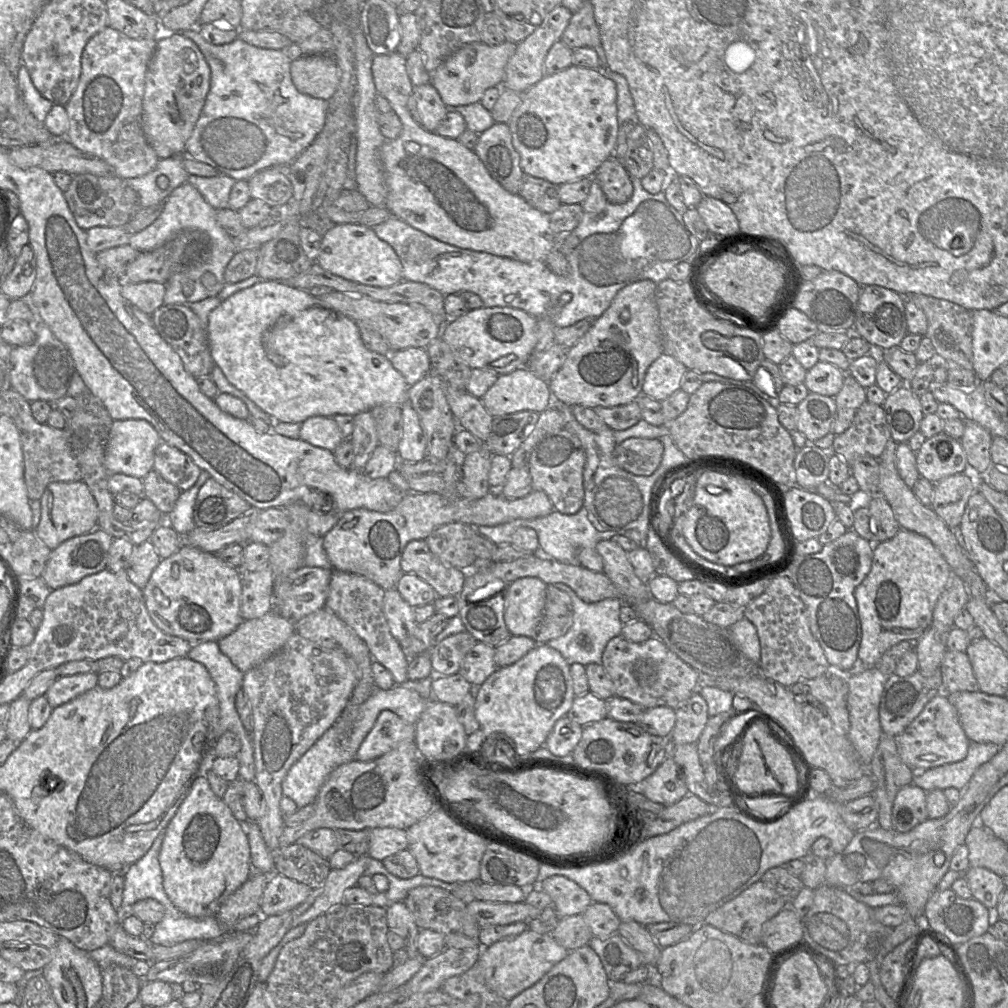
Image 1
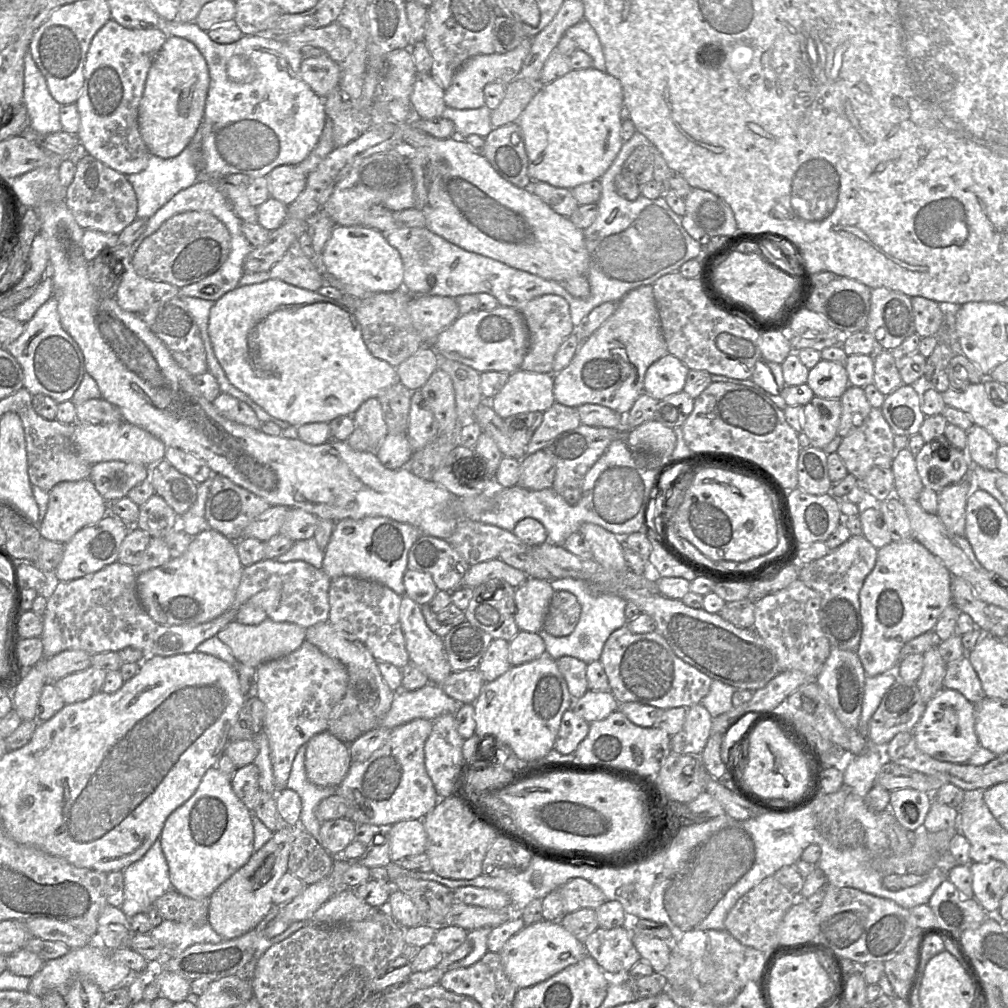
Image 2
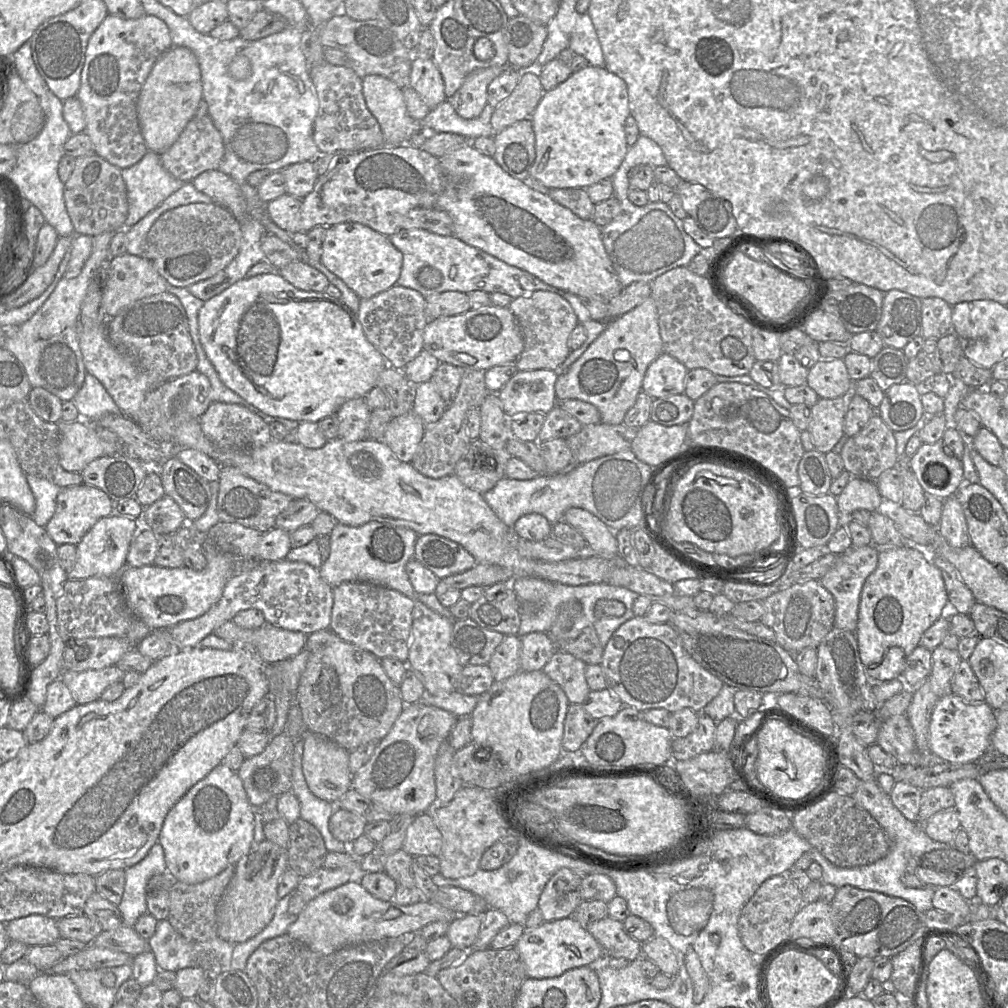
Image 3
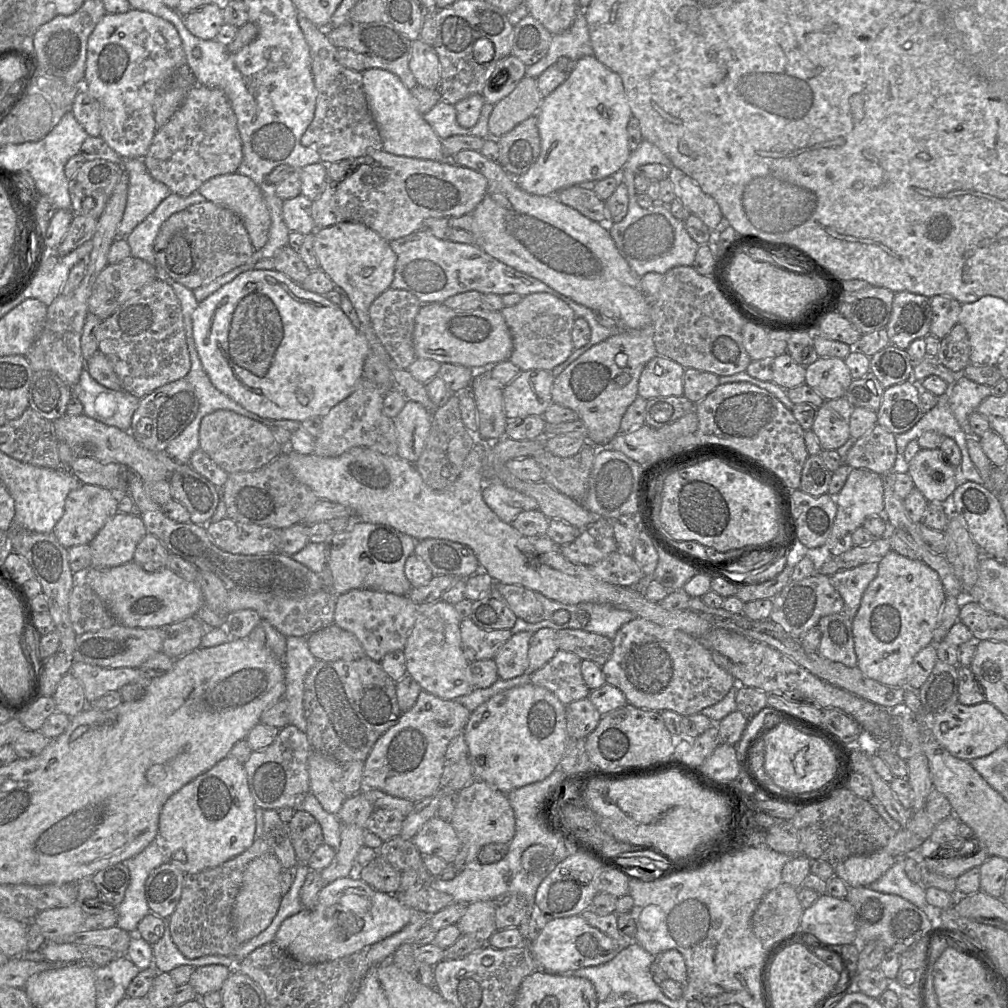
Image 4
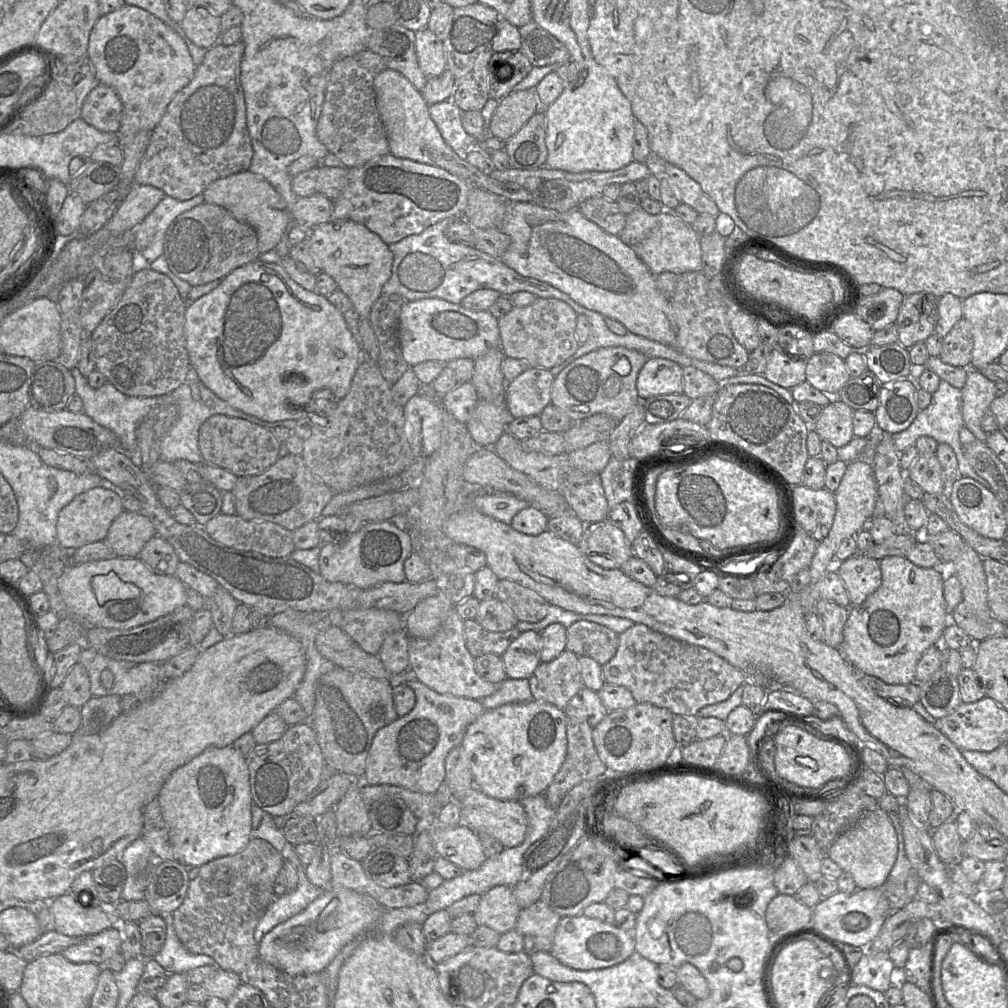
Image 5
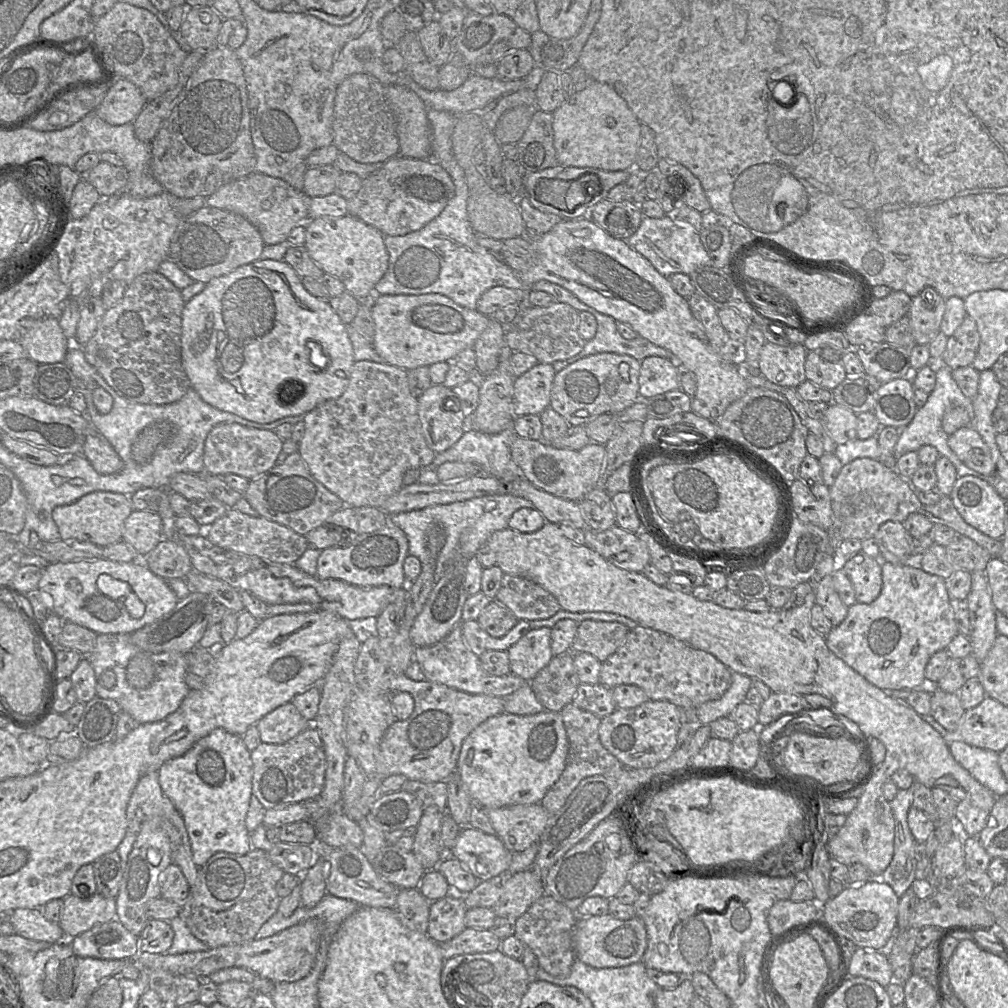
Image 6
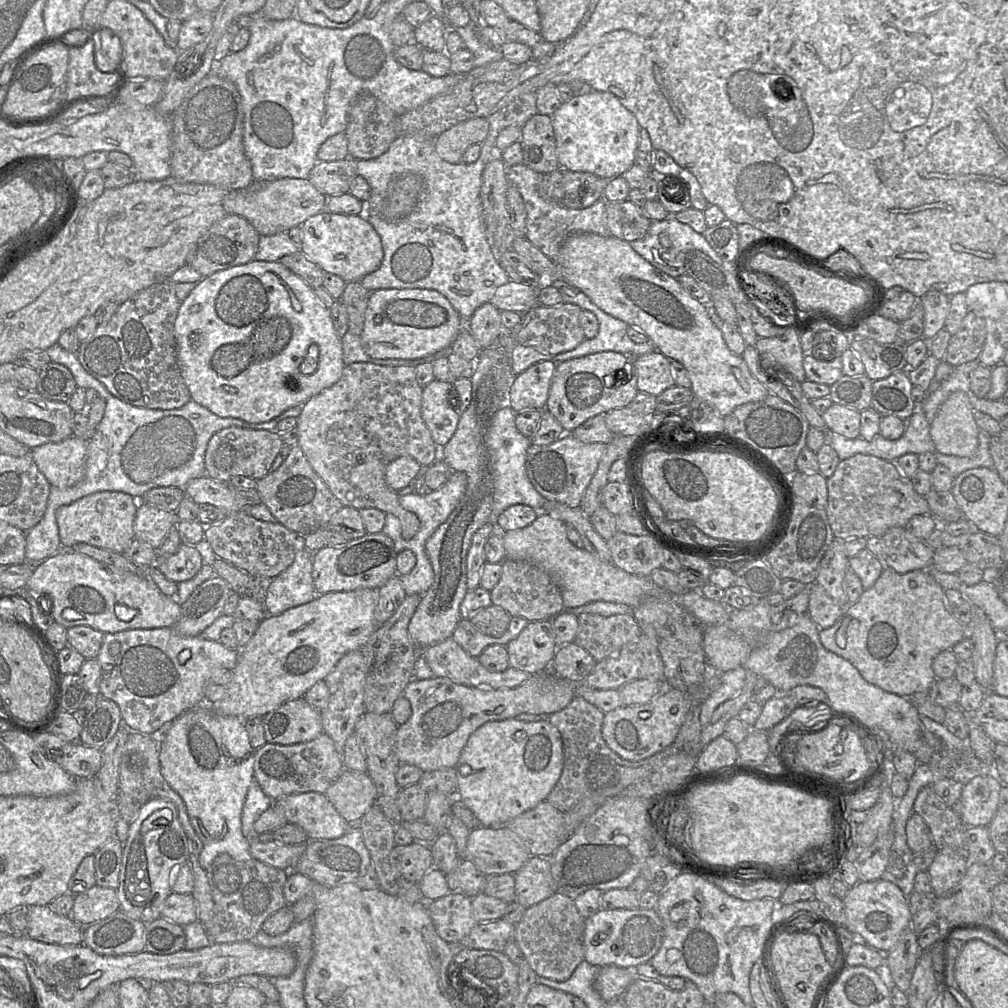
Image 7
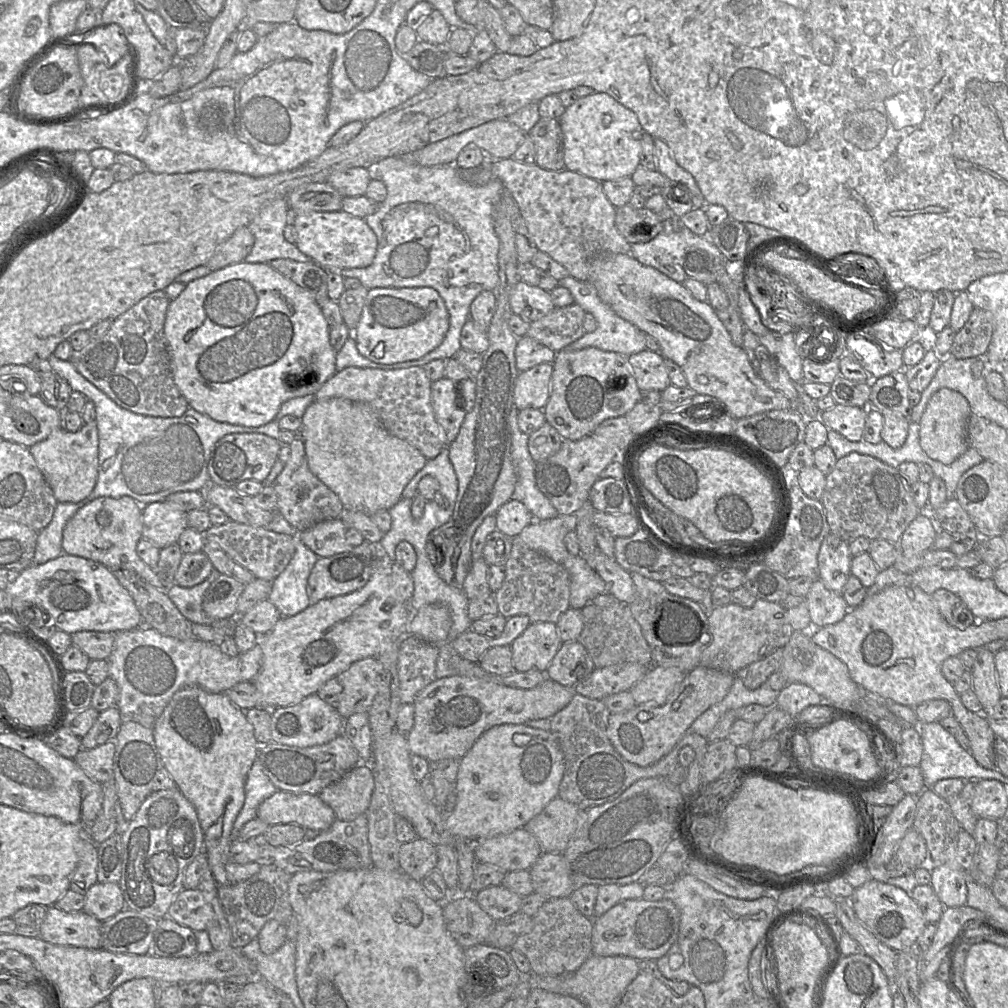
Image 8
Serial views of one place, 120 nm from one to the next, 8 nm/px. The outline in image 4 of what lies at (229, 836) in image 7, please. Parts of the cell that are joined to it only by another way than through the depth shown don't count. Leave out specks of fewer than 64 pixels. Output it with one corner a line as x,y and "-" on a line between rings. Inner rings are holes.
228,755
167,799
160,812
158,838
166,857
185,874
214,868
252,845
255,809
245,768

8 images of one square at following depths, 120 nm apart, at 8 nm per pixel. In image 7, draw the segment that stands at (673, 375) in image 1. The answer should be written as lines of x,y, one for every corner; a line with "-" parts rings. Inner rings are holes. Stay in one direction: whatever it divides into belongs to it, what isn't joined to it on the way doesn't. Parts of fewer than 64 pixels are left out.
658,350
633,360
638,391
658,396
676,385
669,359

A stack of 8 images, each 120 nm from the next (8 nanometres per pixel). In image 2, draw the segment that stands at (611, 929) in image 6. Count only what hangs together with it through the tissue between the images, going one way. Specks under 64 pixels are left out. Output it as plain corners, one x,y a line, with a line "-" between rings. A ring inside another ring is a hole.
544,920
526,925
508,939
499,954
506,975
518,989
543,982
588,955
584,942
567,931
559,921

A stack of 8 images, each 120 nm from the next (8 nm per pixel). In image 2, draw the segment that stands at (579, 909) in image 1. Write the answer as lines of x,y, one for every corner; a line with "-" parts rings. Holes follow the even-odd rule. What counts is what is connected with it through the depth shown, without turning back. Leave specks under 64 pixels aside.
573,878
558,889
563,900
564,914
582,908
596,909
607,901
600,888
583,878

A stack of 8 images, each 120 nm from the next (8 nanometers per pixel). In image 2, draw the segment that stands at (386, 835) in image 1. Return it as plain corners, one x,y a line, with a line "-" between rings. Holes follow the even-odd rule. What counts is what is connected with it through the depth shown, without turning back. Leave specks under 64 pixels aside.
422,820
400,821
390,826
387,833
392,862
426,851
428,839

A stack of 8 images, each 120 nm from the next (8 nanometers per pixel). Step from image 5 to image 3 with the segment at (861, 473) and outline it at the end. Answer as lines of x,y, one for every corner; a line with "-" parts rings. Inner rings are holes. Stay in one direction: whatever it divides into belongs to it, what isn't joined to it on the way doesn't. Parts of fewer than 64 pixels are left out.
852,477
842,493
837,496
840,526
847,526
856,510
885,512
885,501
879,493
876,481

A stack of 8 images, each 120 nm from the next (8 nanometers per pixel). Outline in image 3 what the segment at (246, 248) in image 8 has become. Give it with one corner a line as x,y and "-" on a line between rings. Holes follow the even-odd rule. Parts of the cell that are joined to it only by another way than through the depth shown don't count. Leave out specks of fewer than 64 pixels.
192,203
171,209
162,214
149,230
141,257
149,260
156,271
175,287
187,288
199,281
213,277
237,256
242,240
239,221
222,205

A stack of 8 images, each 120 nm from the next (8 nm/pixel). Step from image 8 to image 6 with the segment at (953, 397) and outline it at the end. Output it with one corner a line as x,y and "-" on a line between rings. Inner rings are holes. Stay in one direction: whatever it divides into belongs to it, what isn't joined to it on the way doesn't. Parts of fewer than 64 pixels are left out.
972,426
962,427
949,435
948,445
967,467
983,475
992,475
996,464
989,447

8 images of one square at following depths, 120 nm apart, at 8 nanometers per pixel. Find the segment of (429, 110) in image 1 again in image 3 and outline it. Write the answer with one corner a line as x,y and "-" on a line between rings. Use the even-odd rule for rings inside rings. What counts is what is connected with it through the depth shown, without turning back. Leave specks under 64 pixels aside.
413,56
410,87
430,109
436,108
447,99
443,77
432,59

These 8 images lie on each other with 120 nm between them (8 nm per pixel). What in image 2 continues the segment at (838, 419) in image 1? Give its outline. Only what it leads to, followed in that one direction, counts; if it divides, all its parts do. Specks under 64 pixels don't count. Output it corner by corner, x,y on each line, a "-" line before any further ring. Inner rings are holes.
849,385
841,398
842,412
838,426
838,435
845,437
851,430
861,426
870,413
869,404
864,389

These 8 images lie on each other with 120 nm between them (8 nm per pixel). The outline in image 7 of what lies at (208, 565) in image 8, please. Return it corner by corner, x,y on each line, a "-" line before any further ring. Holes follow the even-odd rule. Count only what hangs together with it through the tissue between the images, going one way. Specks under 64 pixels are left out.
180,544
178,550
170,556
158,556
155,566
163,575
175,582
193,578
203,565
202,555
192,545

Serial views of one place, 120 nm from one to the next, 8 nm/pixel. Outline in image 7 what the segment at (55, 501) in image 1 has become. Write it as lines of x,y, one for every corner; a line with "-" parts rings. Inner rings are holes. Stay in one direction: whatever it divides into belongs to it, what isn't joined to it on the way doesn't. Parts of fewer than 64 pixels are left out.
101,491
60,506
55,517
62,548
86,543
98,548
123,553
135,538
133,524
138,507
137,499
119,491

